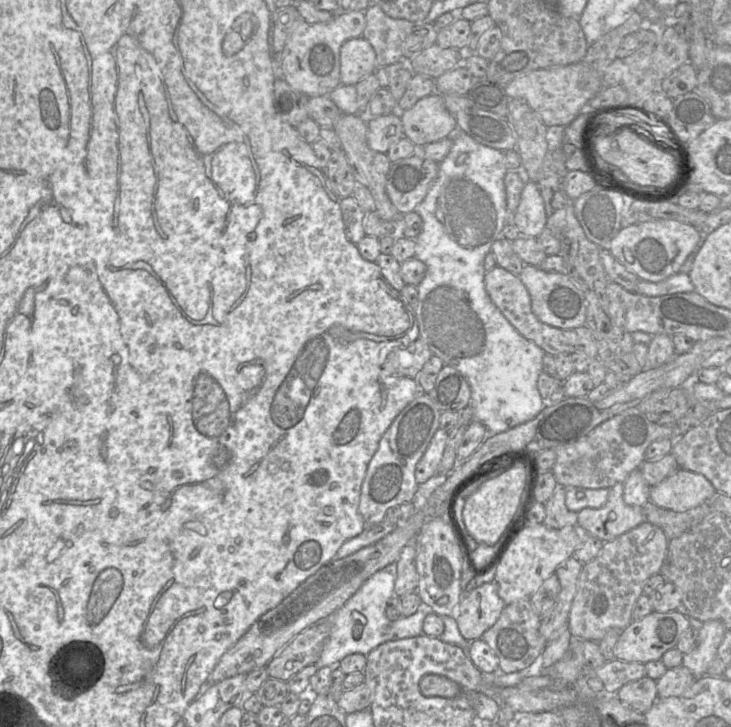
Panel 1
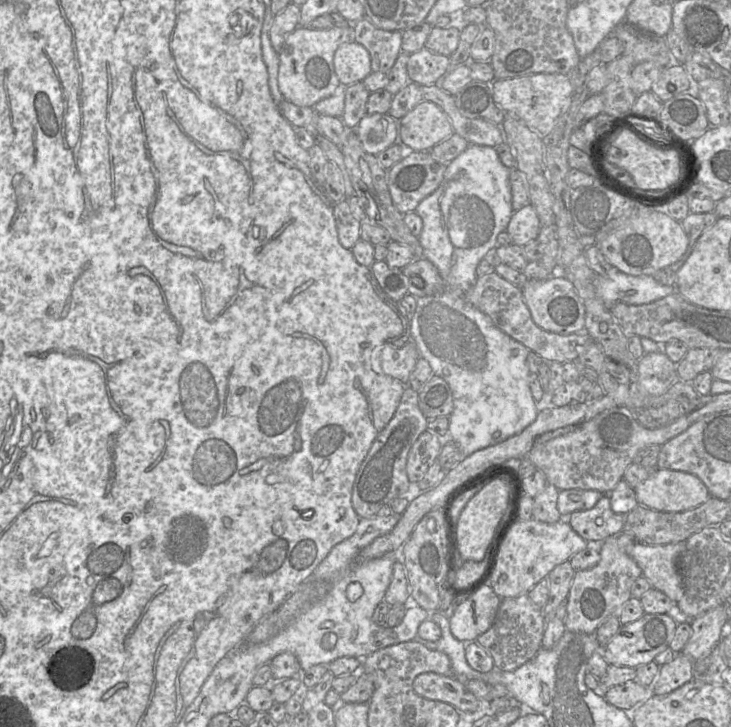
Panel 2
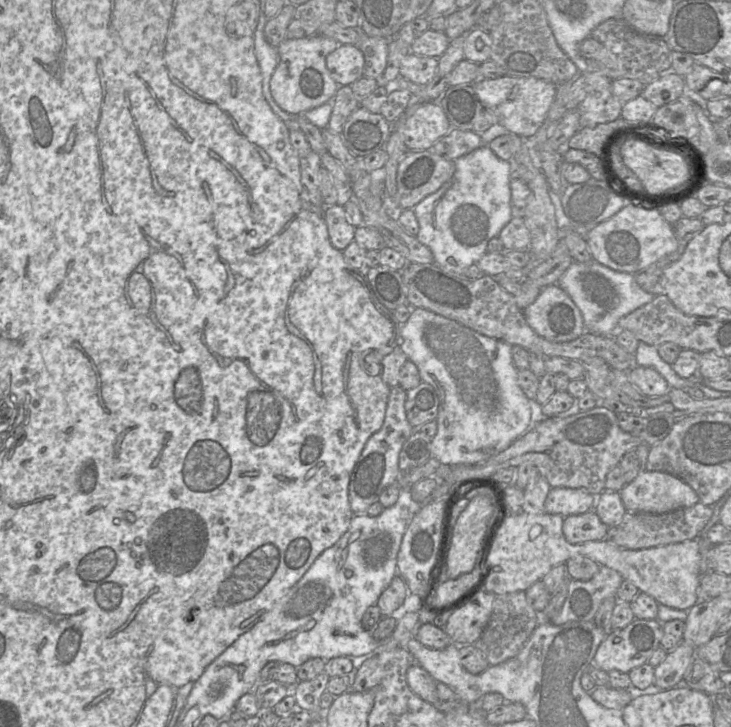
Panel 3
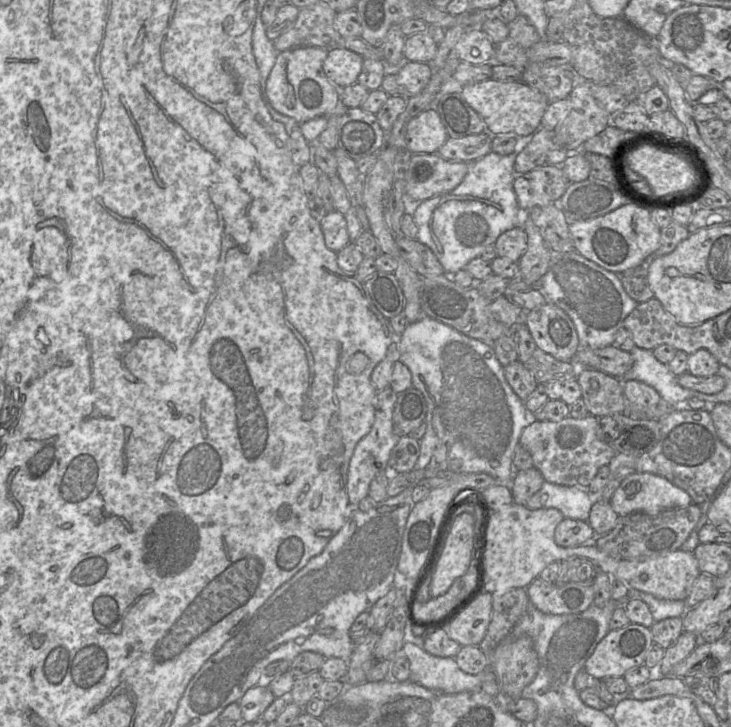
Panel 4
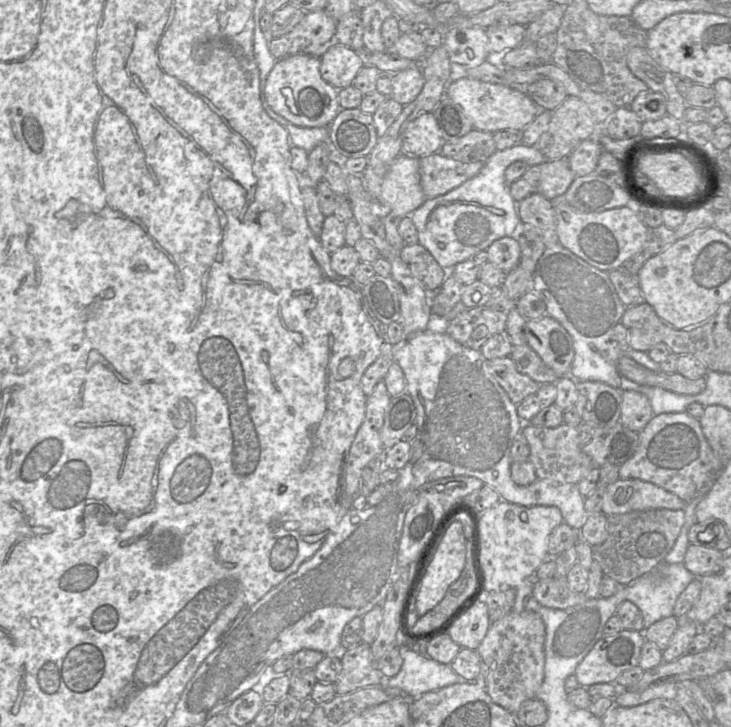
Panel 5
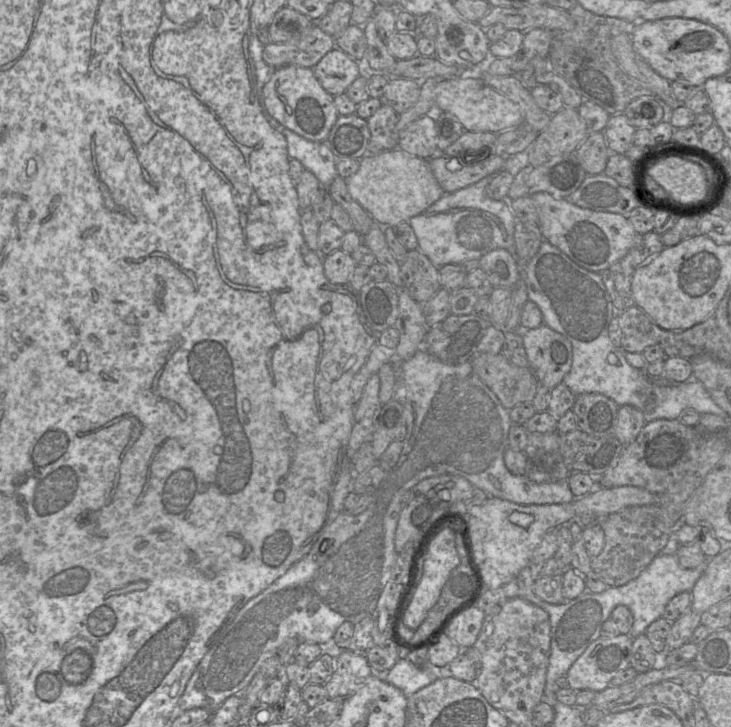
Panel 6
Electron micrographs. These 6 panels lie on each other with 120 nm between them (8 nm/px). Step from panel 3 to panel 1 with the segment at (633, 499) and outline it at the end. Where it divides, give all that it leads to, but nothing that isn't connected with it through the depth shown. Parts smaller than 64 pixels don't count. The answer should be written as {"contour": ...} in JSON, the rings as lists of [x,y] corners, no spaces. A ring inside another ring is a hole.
{"contour":[[[678,469],[650,488],[649,501],[664,509],[683,512],[701,505],[715,492],[703,475]]]}

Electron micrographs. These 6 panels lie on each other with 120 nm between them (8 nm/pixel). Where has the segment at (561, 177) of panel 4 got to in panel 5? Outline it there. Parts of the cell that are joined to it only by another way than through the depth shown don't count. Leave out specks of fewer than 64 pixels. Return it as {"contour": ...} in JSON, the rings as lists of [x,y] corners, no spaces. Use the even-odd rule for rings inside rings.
{"contour":[[[567,158],[529,166],[527,171],[510,188],[510,195],[520,202],[532,194],[545,198],[562,199],[576,175],[569,167]]]}

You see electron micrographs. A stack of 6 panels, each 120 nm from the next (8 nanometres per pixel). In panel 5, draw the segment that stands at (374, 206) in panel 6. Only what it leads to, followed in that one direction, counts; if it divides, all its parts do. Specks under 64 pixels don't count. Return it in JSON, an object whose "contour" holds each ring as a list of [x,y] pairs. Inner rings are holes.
{"contour":[[[400,154],[385,175],[379,204],[384,210],[405,217],[410,216],[425,200],[420,183],[419,158]]]}

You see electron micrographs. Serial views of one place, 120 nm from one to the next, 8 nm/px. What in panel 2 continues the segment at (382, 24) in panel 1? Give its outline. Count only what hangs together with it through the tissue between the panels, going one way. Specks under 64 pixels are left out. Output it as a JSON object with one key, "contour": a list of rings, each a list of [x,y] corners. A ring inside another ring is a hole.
{"contour":[[[366,17],[353,23],[354,39],[362,44],[371,57],[372,72],[387,73],[402,51],[402,32],[376,27]]]}

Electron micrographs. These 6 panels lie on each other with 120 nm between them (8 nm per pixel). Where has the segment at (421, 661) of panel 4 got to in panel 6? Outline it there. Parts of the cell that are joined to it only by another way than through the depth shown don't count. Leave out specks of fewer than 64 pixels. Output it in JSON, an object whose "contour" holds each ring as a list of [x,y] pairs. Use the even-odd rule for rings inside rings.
{"contour":[[[405,658],[398,659],[387,673],[376,674],[379,674],[382,680],[398,688],[406,697],[437,679],[430,665],[417,667]]]}

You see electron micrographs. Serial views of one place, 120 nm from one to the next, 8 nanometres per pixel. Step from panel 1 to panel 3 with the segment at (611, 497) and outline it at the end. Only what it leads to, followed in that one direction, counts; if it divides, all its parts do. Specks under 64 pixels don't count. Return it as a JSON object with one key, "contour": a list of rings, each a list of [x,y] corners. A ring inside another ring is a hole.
{"contour":[[[594,510],[566,516],[562,525],[563,535],[571,544],[605,539],[608,529]]]}

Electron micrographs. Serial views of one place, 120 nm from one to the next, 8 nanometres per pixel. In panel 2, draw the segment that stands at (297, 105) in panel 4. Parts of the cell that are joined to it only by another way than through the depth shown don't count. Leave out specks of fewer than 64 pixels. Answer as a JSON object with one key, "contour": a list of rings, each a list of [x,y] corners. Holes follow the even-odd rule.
{"contour":[[[353,24],[330,29],[298,26],[285,39],[279,52],[278,85],[285,100],[314,107],[320,100],[341,91],[343,86],[334,69],[334,54],[339,45],[355,41]]]}

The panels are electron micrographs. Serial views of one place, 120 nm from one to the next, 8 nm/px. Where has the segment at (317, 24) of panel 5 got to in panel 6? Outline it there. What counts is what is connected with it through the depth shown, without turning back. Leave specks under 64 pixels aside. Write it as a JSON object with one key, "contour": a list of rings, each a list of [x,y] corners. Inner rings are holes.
{"contour":[[[313,23],[298,42],[270,43],[264,46],[263,60],[273,69],[287,65],[314,68],[333,48],[336,39]]]}

